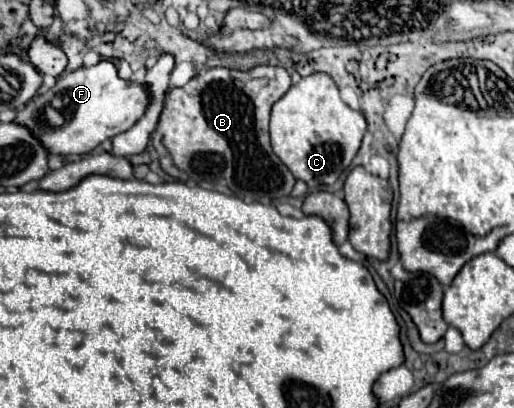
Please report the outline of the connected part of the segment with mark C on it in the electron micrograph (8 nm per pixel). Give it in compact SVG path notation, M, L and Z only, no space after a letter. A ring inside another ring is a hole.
M327 73L301 77L297 85L271 107L271 147L273 153L289 167L295 179L305 181L311 189L333 185L339 175L351 165L367 131L361 111L351 109L341 101L335 81Z

